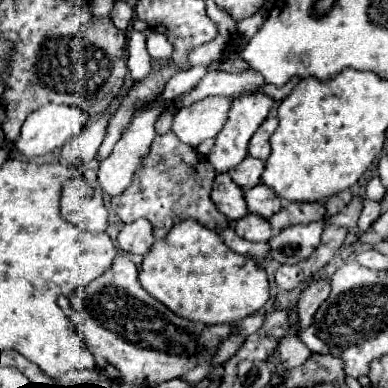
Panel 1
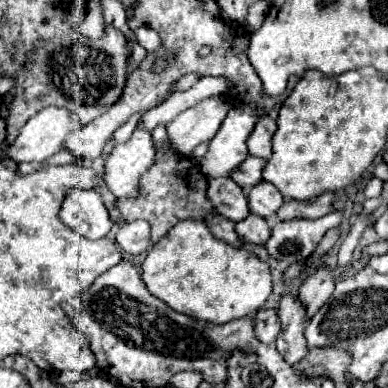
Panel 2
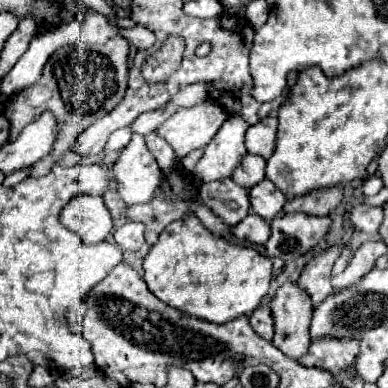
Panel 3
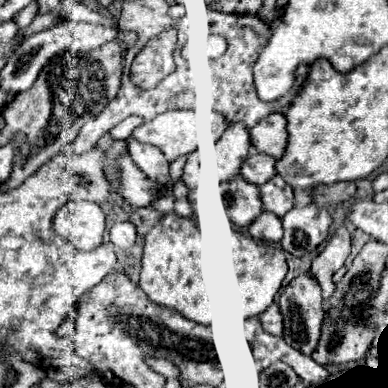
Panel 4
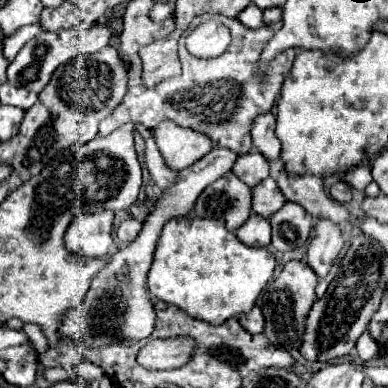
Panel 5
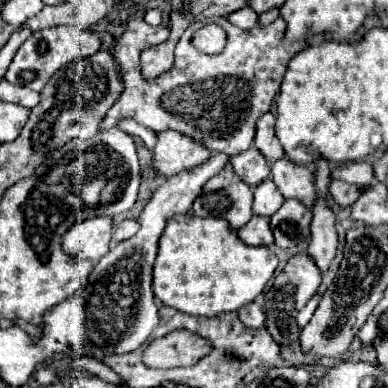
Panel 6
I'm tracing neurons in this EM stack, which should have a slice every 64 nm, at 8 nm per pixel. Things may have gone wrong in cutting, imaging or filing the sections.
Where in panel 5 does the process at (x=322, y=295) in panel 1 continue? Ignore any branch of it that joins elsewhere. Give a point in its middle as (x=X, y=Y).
(x=328, y=243)

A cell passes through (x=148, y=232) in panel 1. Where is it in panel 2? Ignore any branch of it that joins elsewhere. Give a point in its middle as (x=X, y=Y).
(x=135, y=236)

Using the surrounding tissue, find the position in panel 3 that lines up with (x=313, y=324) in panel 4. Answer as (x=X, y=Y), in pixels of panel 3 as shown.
(x=302, y=325)

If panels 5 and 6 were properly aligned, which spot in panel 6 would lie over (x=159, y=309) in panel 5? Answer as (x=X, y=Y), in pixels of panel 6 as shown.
(x=159, y=309)

